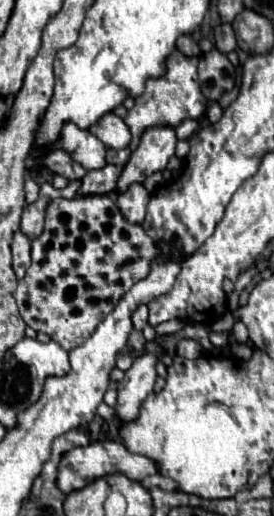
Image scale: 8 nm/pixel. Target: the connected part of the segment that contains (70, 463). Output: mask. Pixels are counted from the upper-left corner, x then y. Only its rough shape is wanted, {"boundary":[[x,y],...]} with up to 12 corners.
{"boundary":[[119,441],[75,447],[57,465],[63,493],[125,473],[143,481],[157,465]]}

